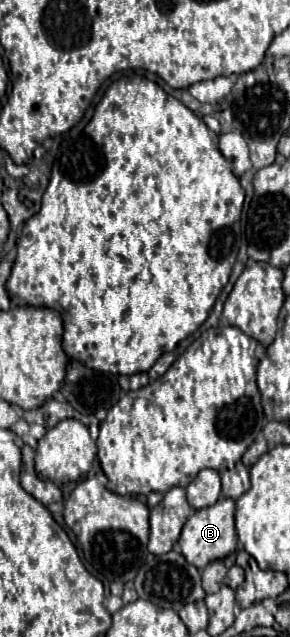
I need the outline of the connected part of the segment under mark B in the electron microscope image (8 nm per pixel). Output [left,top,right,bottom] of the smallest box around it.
[178,498,238,570]

